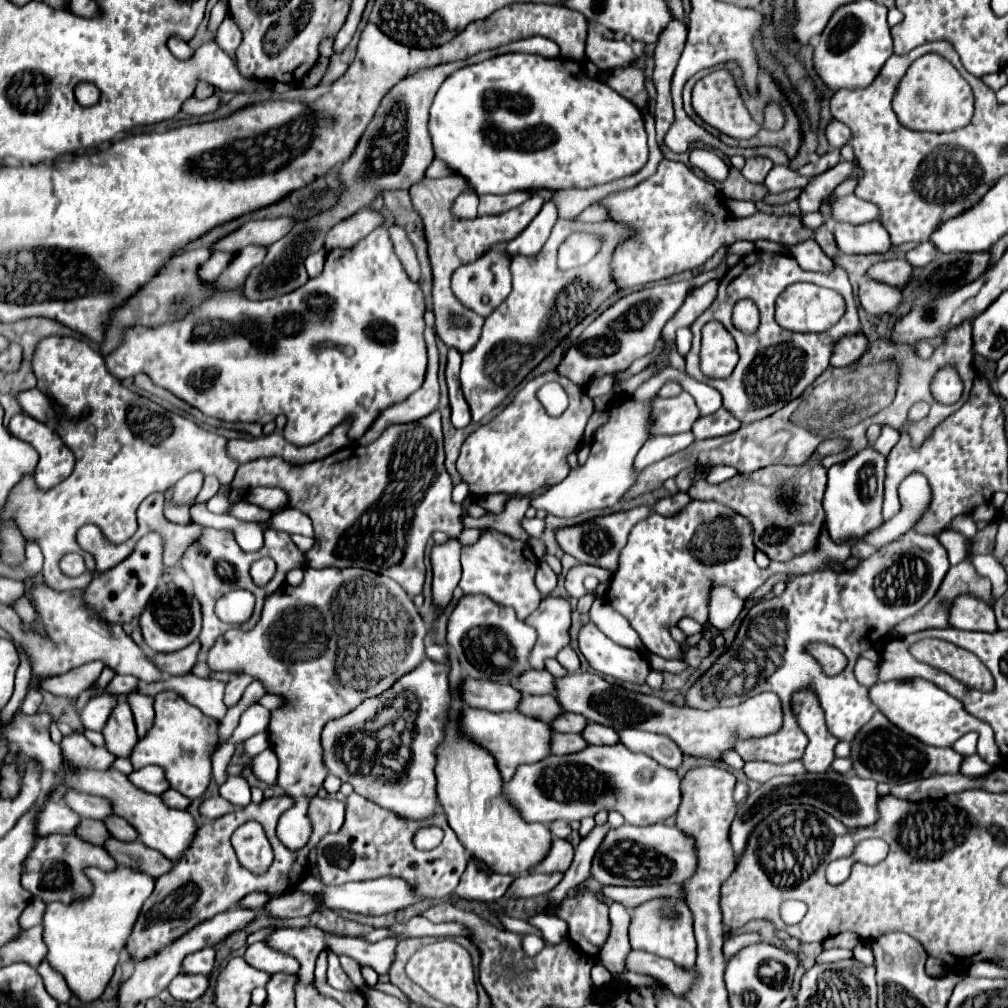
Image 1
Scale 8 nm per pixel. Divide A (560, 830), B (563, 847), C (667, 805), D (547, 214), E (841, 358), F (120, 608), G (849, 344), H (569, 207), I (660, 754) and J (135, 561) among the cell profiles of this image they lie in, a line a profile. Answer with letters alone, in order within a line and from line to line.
A
B
C
D
E G
F J
H
I

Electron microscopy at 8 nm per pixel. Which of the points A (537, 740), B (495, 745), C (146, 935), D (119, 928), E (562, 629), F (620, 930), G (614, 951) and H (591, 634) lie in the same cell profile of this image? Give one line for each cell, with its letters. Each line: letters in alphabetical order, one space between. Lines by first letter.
A B
C
D
E
F G
H

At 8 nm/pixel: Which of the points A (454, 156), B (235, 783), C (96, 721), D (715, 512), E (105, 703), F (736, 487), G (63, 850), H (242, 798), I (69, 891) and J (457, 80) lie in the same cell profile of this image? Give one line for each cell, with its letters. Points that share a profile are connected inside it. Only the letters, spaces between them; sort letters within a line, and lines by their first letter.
A J
B H
C E
D
F
G I

